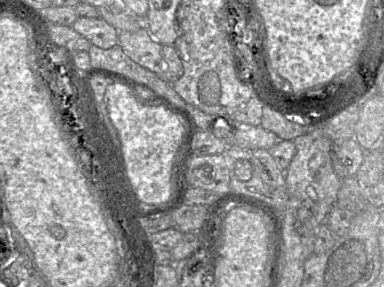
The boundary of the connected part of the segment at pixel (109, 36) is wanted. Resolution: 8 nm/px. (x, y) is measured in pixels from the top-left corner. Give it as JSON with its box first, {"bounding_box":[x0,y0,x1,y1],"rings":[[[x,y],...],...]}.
{"bounding_box":[73,17,119,49],"rings":[[[78,17],[73,29],[92,45],[109,49],[119,42],[119,31],[101,17]]]}

